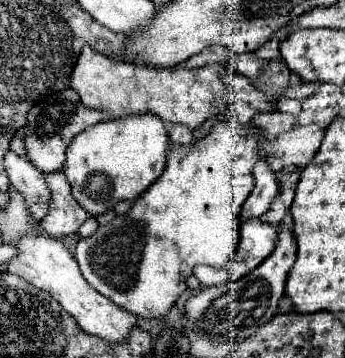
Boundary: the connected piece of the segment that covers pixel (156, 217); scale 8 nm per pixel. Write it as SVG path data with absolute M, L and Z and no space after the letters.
M233 118L233 120L229 120L229 122L217 122L217 124L213 126L213 130L211 130L207 136L203 136L201 140L195 140L195 142L189 144L189 146L171 144L171 146L169 146L169 152L167 152L167 166L165 166L165 172L133 202L133 208L129 210L129 214L125 214L123 220L121 220L121 216L117 216L115 220L111 220L111 224L99 226L97 232L95 232L93 236L81 238L81 240L77 242L75 260L77 260L77 264L79 264L79 270L81 270L83 278L85 278L97 292L101 292L101 294L107 296L111 302L115 302L117 306L125 308L125 310L131 312L131 314L137 314L137 316L143 316L143 318L165 316L165 314L169 312L169 308L175 304L175 300L179 298L179 294L185 290L185 278L193 272L193 268L195 268L197 264L223 266L223 264L229 260L229 256L231 256L231 252L233 252L233 248L235 248L235 244L237 244L237 240L239 240L239 222L237 222L237 218L239 218L241 206L243 206L243 202L247 200L247 196L251 194L253 184L255 184L253 166L255 166L257 160L261 158L263 150L265 150L263 128L255 128L251 122L249 122L249 124L241 124L237 118Z

